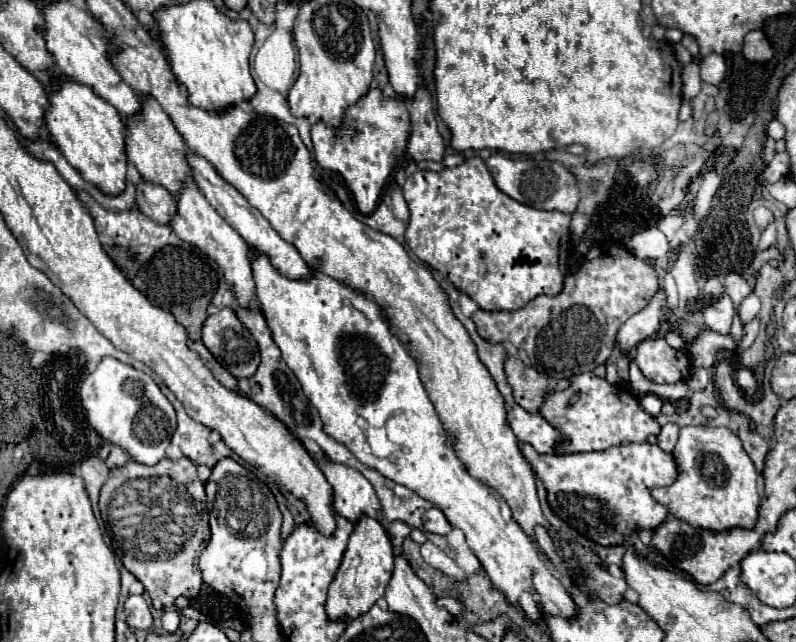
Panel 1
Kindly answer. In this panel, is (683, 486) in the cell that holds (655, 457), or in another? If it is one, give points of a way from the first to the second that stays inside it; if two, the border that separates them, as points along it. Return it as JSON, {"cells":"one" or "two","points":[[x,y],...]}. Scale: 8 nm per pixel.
{"cells":"two","points":[[670,514],[666,506],[659,504],[653,498],[652,491],[658,487],[671,486],[677,480],[677,463],[674,461],[672,453]]}

